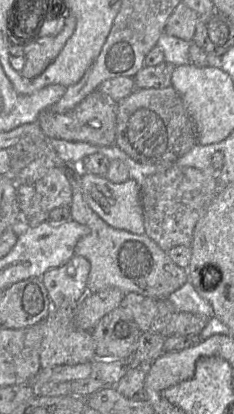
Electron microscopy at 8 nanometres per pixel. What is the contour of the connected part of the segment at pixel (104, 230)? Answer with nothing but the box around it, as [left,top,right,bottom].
[70,179,188,298]

